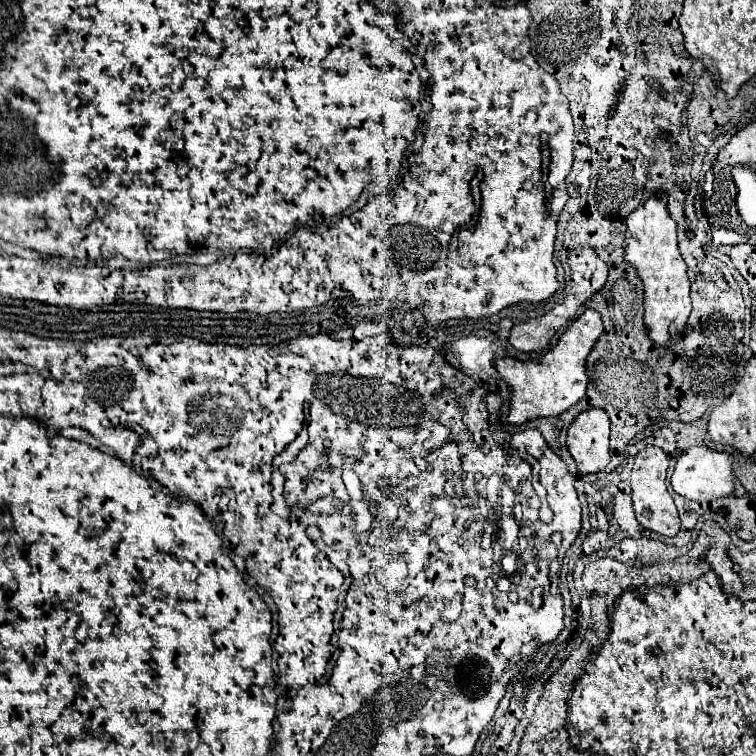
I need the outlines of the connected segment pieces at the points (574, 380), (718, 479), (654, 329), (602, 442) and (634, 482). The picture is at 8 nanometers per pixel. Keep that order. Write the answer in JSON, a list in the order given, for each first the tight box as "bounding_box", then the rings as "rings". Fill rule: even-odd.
[{"bounding_box":[493,310,603,426],"rings":[[[585,310],[579,318],[575,318],[567,330],[561,334],[559,342],[541,356],[541,362],[537,360],[515,360],[515,358],[497,358],[493,360],[493,366],[497,368],[499,376],[505,380],[511,396],[509,396],[509,416],[507,422],[513,426],[525,424],[527,420],[535,420],[535,418],[551,418],[551,416],[559,416],[561,412],[569,410],[577,400],[581,400],[585,396],[585,388],[587,388],[587,376],[585,376],[585,362],[587,362],[587,354],[591,352],[593,344],[597,342],[597,338],[603,334],[603,322],[601,316],[595,310]]]},{"bounding_box":[671,446,733,502],"rings":[[[691,446],[689,450],[685,450],[673,470],[671,476],[671,486],[677,494],[681,494],[683,498],[689,500],[697,500],[697,502],[713,502],[717,498],[723,496],[731,496],[733,494],[733,456],[727,452],[719,452],[719,450],[711,450],[707,446]]]},{"bounding_box":[625,196,691,346],"rings":[[[651,196],[647,202],[639,204],[627,218],[625,232],[625,262],[633,264],[637,276],[643,282],[643,322],[651,340],[659,346],[669,344],[685,328],[685,322],[691,312],[689,296],[689,278],[687,264],[679,254],[677,246],[677,224],[667,212],[667,202],[659,196]],[[669,338],[669,340],[661,340]]]},{"bounding_box":[567,408,609,474],"rings":[[[599,408],[581,412],[567,430],[567,448],[581,474],[601,472],[609,464],[609,416]]]},{"bounding_box":[631,446,679,536],"rings":[[[647,446],[635,456],[635,464],[631,470],[631,488],[633,488],[633,510],[637,516],[637,522],[651,532],[663,534],[663,536],[675,536],[679,532],[679,516],[677,508],[673,504],[673,498],[667,492],[665,476],[667,476],[667,454],[657,446]]]}]

